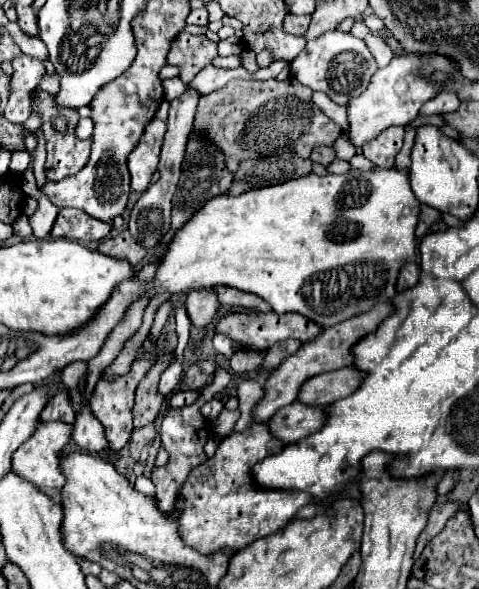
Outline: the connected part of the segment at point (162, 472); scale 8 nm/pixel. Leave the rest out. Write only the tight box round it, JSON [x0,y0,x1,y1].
[151,367,231,513]

